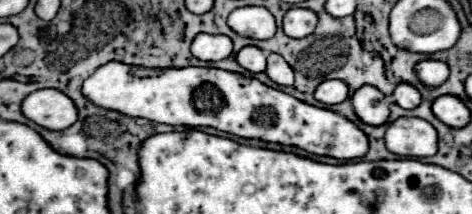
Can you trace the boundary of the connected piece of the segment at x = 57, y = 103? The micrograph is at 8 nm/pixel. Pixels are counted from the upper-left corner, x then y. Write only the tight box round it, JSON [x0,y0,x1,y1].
[21,88,77,130]

